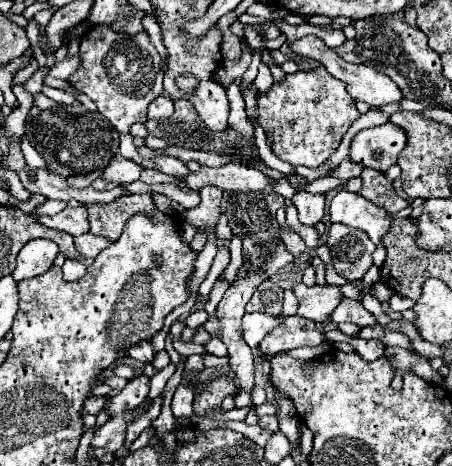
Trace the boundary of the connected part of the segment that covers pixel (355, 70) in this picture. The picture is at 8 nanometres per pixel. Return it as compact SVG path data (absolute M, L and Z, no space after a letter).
M306 35L306 37L296 39L296 41L290 45L290 49L292 49L292 53L296 53L296 55L300 55L300 57L320 61L330 75L334 75L336 79L340 79L340 81L346 83L346 89L348 89L348 93L350 93L350 97L352 97L354 101L364 101L364 103L368 103L370 107L382 107L382 105L388 105L388 103L400 103L400 101L404 99L404 97L402 97L402 91L398 89L398 85L396 85L392 79L388 79L388 75L384 75L384 73L380 73L380 71L376 71L376 69L372 69L372 67L346 63L346 61L340 59L332 49L328 49L328 47L324 47L324 45L320 45L320 47L316 49L316 37L314 37L314 35Z

